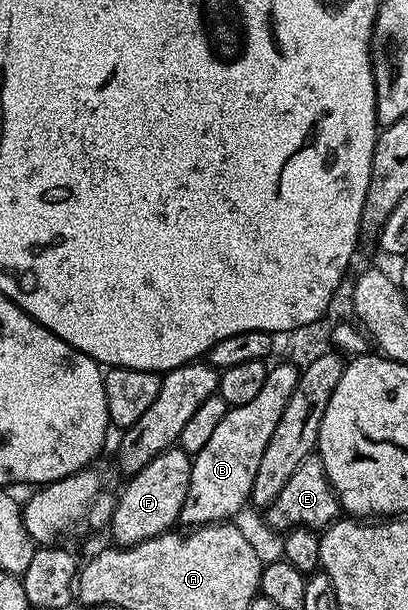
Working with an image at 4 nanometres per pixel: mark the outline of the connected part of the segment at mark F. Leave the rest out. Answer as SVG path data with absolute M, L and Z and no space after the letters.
M175 446L156 454L144 470L140 470L135 476L129 477L125 482L126 489L123 490L122 496L117 497L114 505L114 513L110 515L108 532L114 535L113 543L118 546L129 546L139 544L148 538L156 538L160 534L171 531L178 524L178 515L184 506L184 498L188 498L188 482L192 474L192 456L189 452L183 452L181 448Z

